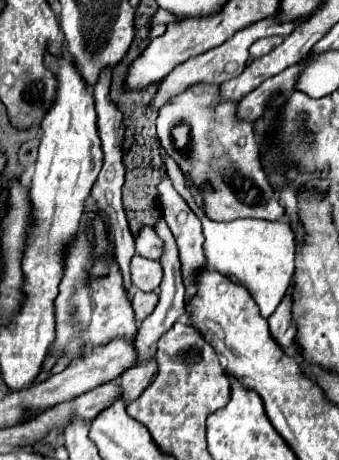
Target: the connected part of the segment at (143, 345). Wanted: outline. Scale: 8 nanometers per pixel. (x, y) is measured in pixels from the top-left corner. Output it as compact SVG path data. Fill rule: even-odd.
M164 218L154 226L156 234L164 240L164 254L160 258L160 264L164 268L164 278L162 278L162 284L160 284L160 300L158 300L158 306L156 310L142 322L138 334L136 334L136 352L138 352L138 360L150 360L150 346L154 342L158 342L158 338L168 332L172 328L172 324L184 314L184 284L182 284L182 274L180 274L180 258L178 258L178 250L176 250L176 244L174 244L174 238L172 238L172 232L170 228L166 226Z

